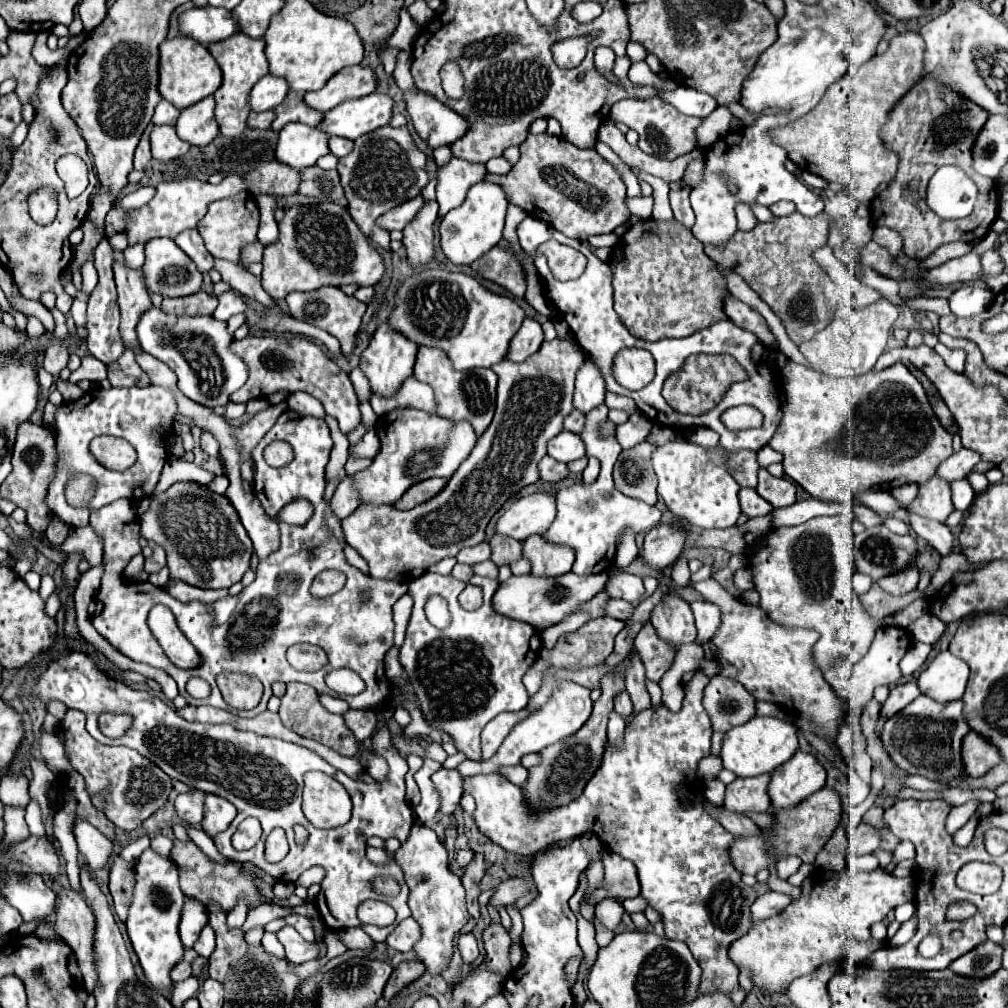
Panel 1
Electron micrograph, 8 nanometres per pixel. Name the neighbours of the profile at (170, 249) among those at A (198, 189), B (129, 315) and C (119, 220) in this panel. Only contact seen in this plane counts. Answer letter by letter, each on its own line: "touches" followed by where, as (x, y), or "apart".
A: touches (161, 237)
B: touches (144, 280)
C: apart

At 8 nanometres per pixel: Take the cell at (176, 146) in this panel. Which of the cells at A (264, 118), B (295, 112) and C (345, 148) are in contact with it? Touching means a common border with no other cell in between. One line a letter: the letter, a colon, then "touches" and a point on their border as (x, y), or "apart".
A: apart
B: apart
C: apart

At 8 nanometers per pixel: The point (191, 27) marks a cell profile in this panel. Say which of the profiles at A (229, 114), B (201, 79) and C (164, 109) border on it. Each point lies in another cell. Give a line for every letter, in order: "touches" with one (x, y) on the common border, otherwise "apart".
A: touches (224, 39)
B: touches (194, 39)
C: apart

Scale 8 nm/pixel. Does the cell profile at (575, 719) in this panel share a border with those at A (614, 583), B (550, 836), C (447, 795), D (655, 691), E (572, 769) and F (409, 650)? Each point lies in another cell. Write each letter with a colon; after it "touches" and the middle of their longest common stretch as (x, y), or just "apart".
A: apart
B: touches (484, 775)
C: touches (460, 772)
D: apart
E: touches (571, 734)
F: touches (473, 760)

